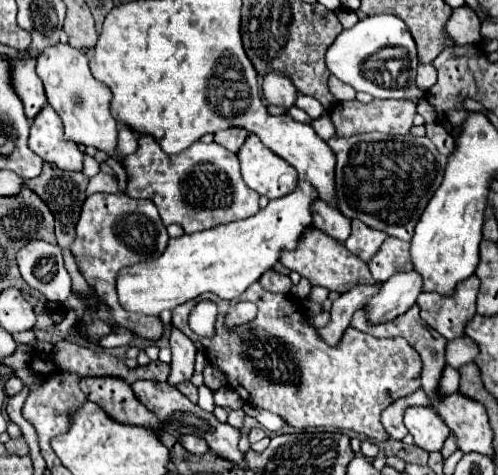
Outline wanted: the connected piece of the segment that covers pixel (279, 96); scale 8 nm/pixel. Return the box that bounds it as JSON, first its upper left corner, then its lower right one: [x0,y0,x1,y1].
[262,73,298,107]

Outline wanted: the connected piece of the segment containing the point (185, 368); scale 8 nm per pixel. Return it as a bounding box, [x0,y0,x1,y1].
[168,329,196,387]

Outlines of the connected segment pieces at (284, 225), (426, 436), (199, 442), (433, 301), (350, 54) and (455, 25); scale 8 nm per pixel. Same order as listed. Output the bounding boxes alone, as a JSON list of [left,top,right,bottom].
[[118,181,318,315],[404,407,450,451],[180,435,210,455],[418,274,480,341],[326,15,424,101],[446,5,480,45]]

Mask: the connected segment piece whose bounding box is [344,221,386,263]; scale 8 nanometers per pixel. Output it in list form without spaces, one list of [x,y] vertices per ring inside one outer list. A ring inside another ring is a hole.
[[[352,221],[352,233],[344,245],[348,247],[350,253],[360,257],[364,263],[368,263],[374,257],[374,253],[378,253],[384,239],[386,239],[384,233],[366,229],[366,225],[362,225],[362,221]]]

